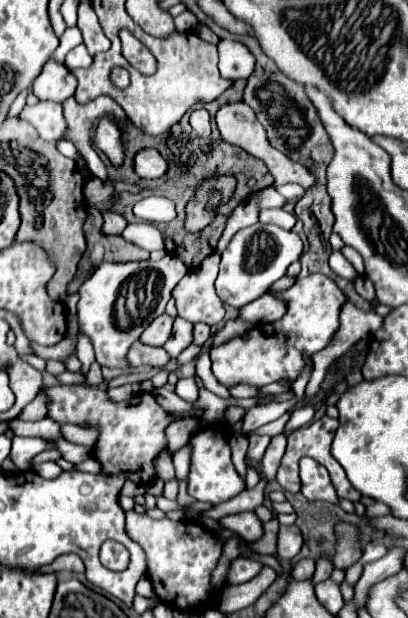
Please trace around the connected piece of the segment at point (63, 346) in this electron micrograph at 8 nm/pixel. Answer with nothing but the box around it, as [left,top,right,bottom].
[30,315,78,361]

